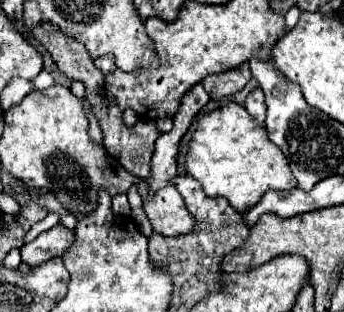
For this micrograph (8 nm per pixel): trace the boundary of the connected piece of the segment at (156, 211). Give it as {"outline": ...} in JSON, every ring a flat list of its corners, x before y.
{"outline":[[141,180,139,192,145,202,145,212,149,214,153,232,161,236,181,236,185,232,193,232,193,216,189,216,177,188,161,188,153,198,147,198,145,190,147,182]]}

